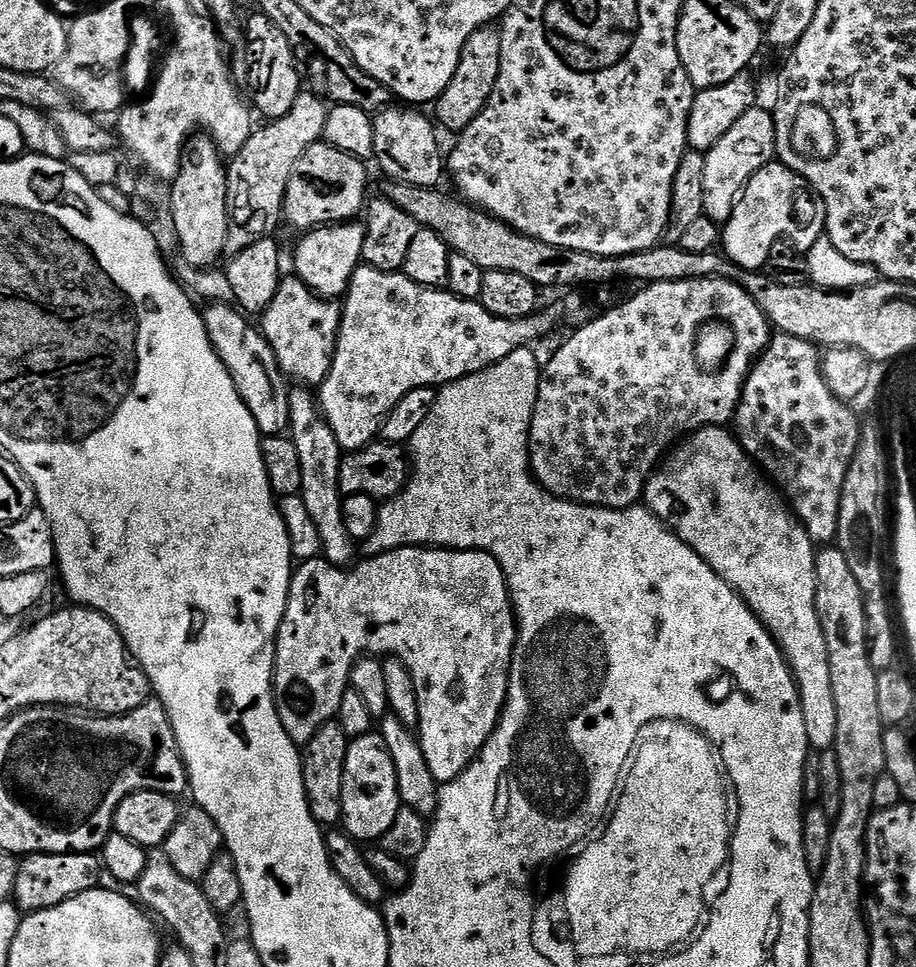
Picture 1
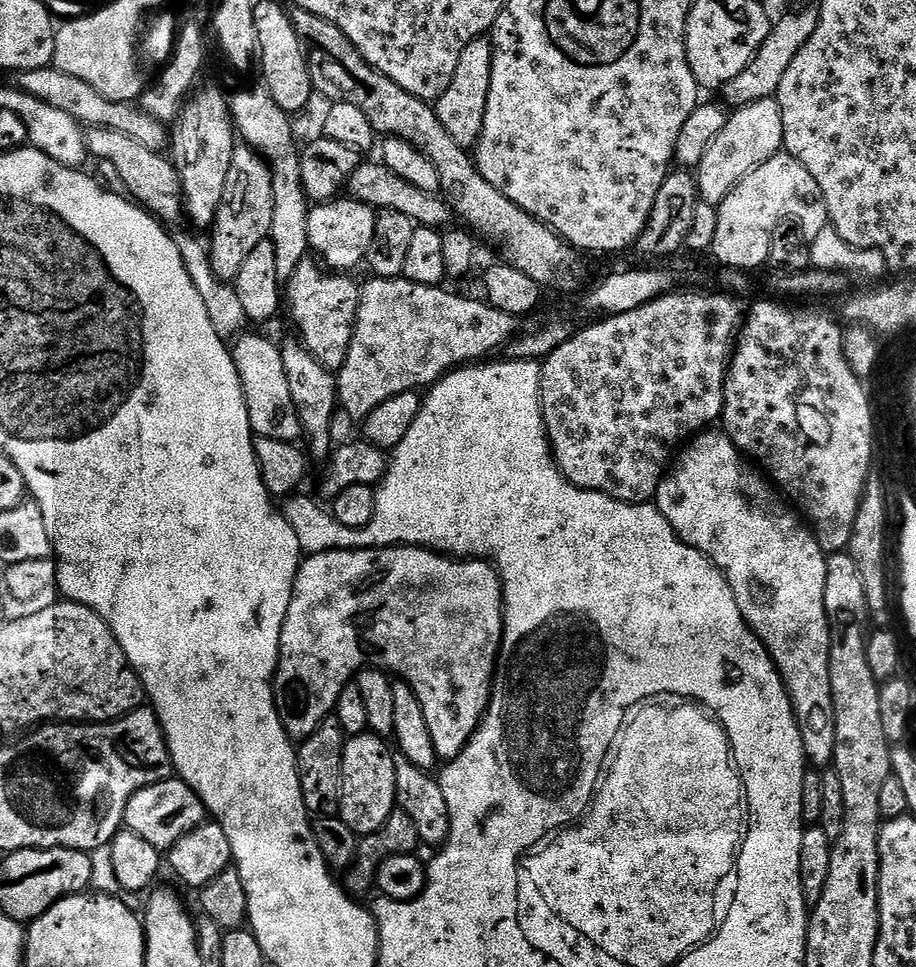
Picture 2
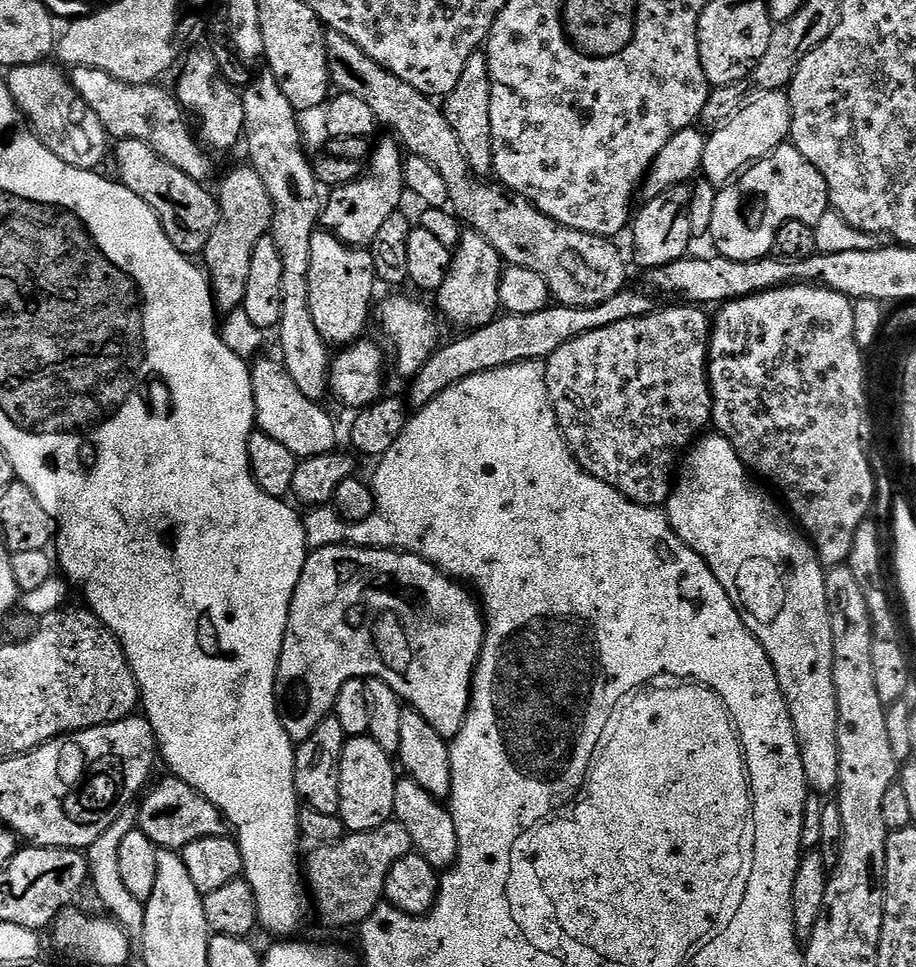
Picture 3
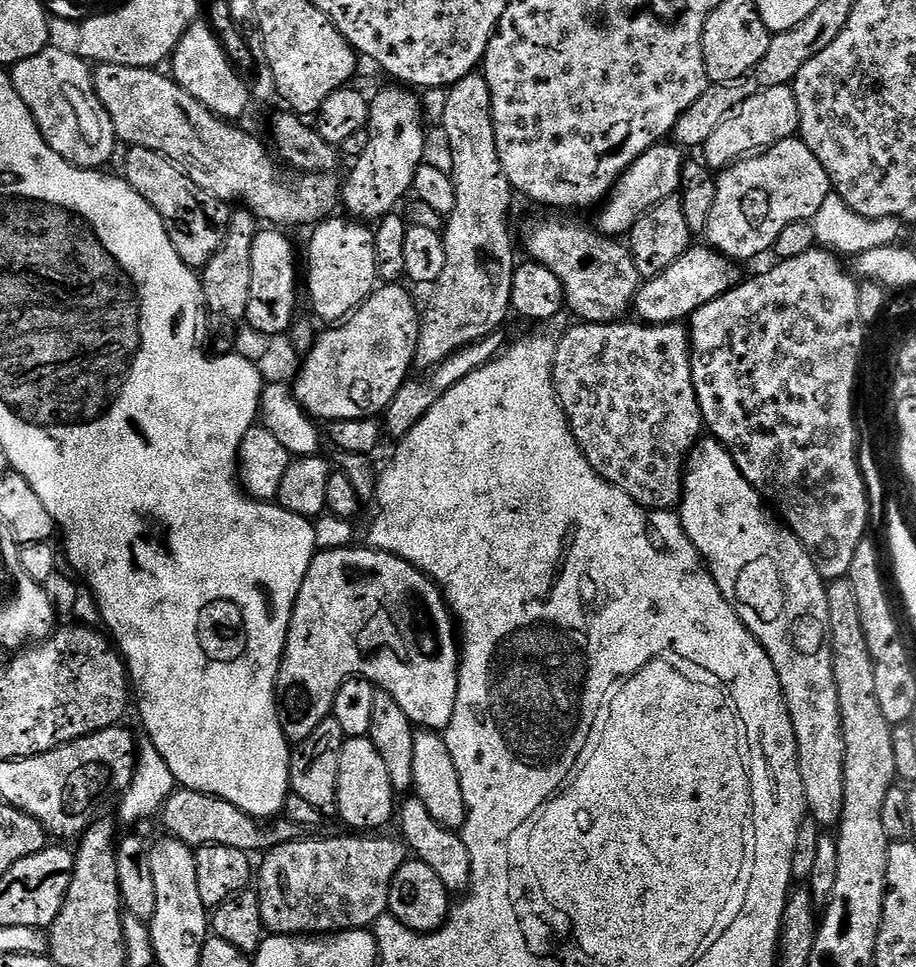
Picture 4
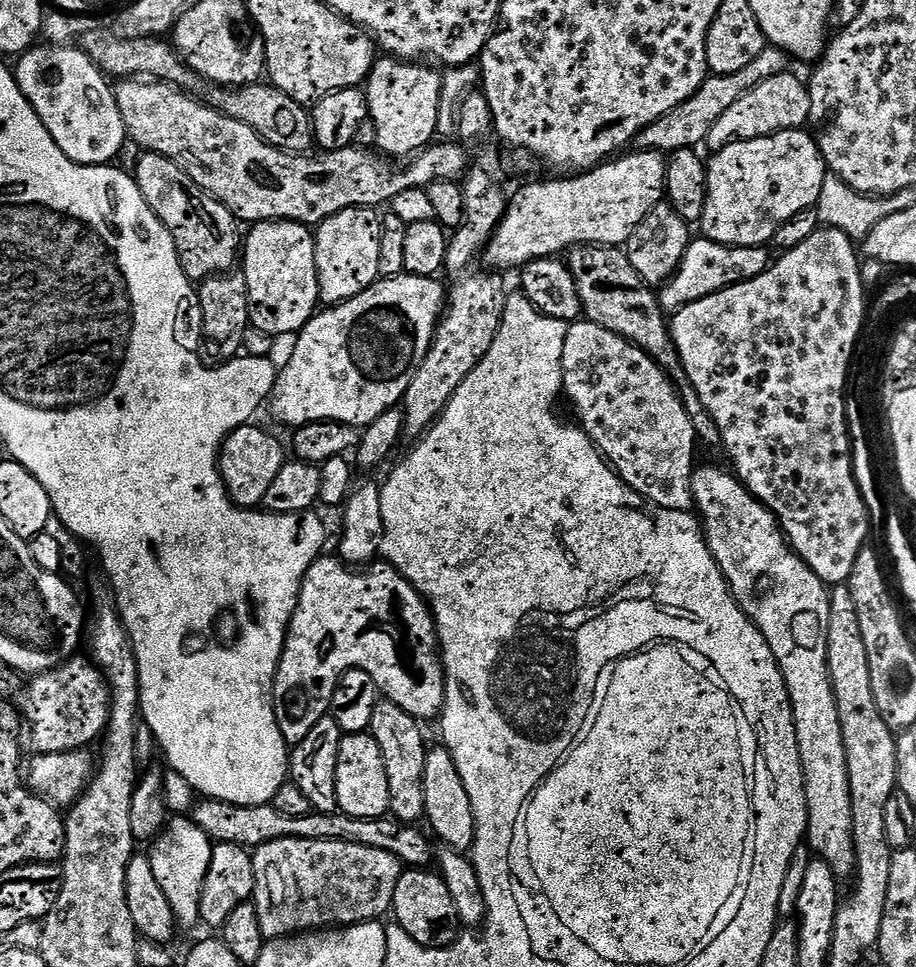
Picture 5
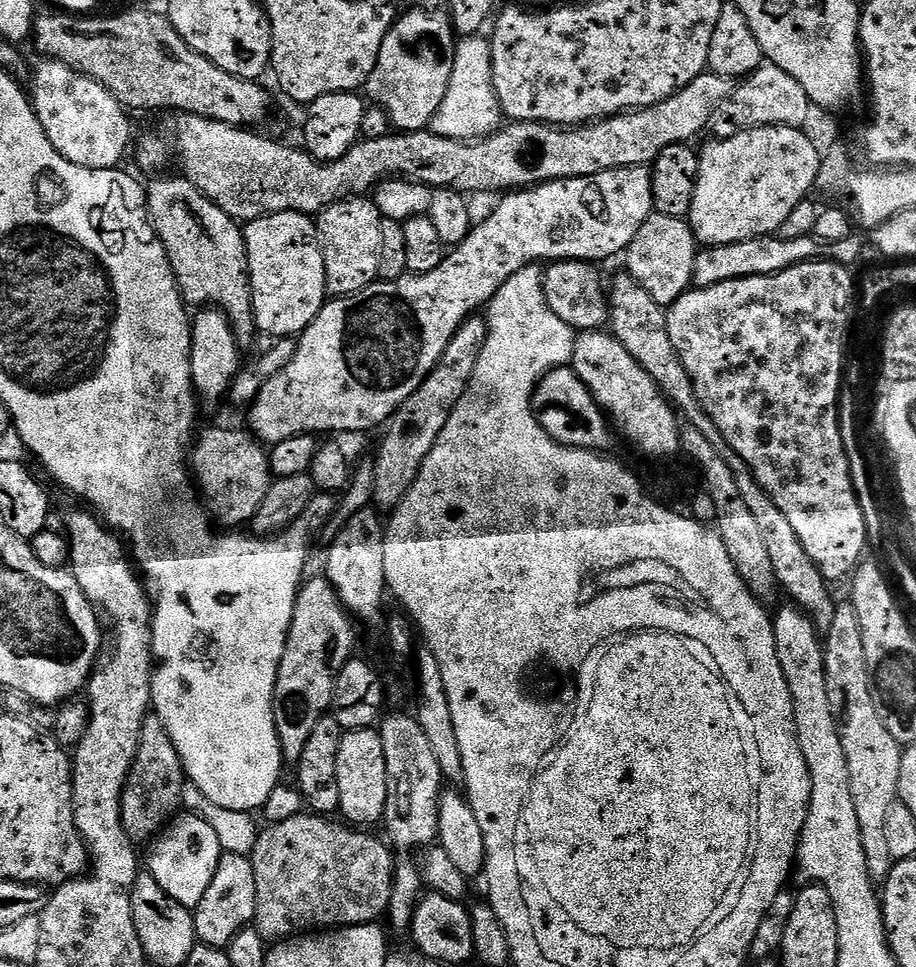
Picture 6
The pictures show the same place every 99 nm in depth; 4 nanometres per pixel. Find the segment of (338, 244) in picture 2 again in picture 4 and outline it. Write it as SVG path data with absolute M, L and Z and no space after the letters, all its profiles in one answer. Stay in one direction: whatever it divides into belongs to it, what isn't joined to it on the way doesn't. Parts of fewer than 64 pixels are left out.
M404 86L392 87L396 88L384 88L376 97L371 97L367 127L370 142L366 142L366 150L355 157L353 164L356 165L342 184L343 211L361 222L376 222L395 213L400 199L412 192L416 171L426 160L424 116L416 97L419 95Z

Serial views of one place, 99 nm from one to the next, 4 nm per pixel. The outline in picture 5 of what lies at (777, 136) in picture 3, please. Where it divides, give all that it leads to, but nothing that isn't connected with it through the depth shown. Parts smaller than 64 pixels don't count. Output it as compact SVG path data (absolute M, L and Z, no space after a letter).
M791 71L778 74L774 78L766 78L754 90L744 92L718 122L710 130L706 141L709 153L715 154L739 140L753 140L779 132L795 132L805 127L804 123L812 120L812 107L807 83L798 77L792 76Z

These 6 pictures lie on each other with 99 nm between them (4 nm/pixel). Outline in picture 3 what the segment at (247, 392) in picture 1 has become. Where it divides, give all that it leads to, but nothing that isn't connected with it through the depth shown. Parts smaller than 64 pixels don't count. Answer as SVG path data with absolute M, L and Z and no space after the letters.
M257 359L251 365L252 393L256 411L256 428L265 432L274 442L282 442L290 454L300 460L309 460L327 452L337 451L336 424L317 401L311 400L294 384L294 379L284 369L279 359Z

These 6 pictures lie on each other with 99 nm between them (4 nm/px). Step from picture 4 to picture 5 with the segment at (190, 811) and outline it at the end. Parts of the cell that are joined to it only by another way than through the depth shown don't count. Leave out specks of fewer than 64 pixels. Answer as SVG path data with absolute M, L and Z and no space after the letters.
M201 799L194 808L194 819L216 844L233 844L245 850L255 850L266 842L274 842L278 838L310 838L311 840L333 840L334 842L354 842L354 846L370 846L374 850L386 850L386 854L394 854L401 864L412 870L424 870L433 863L438 848L430 839L427 831L419 832L419 827L404 824L395 818L383 820L367 820L366 818L350 818L345 812L313 811L310 816L290 818L290 814L282 814L275 803L258 806L238 806L221 800Z

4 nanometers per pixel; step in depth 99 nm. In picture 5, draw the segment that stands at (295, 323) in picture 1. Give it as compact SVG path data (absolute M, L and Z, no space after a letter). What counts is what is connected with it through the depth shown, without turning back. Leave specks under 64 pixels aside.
M347 208L315 225L321 305L335 306L346 302L381 279L378 257L382 251L383 229L381 213L374 208Z

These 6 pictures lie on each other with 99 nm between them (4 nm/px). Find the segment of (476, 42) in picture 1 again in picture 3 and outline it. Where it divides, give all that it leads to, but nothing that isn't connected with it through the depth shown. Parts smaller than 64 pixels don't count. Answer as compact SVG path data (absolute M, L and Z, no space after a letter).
M477 50L470 58L466 58L466 66L462 70L462 78L458 78L458 86L454 86L454 90L442 104L446 122L450 122L450 130L454 130L466 162L477 174L491 173L494 162L494 146L490 130L491 93L492 79L488 58L483 51Z

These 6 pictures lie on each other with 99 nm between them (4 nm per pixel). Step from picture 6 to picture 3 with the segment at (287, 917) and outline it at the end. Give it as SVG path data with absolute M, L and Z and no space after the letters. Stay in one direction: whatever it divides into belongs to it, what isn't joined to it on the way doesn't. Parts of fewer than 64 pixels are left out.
M395 818L387 820L369 832L354 832L345 834L336 844L322 844L311 849L313 852L306 856L306 888L316 899L316 908L320 916L328 924L336 928L348 928L351 924L363 925L364 921L374 914L374 910L384 900L386 878L398 862L398 858L413 855L414 849L410 842L410 833Z

